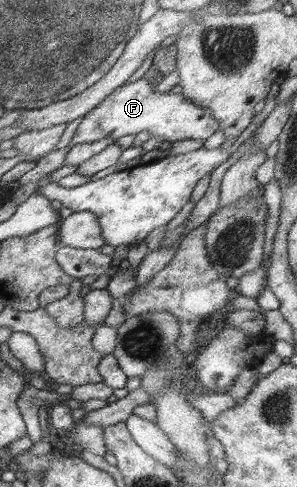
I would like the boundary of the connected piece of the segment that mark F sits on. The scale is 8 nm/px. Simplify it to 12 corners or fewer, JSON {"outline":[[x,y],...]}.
{"outline":[[150,76],[123,84],[81,119],[66,147],[41,157],[19,186],[53,182],[77,144],[143,133],[206,140],[219,125]]}

